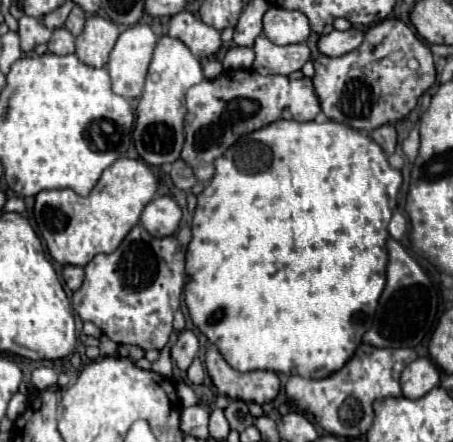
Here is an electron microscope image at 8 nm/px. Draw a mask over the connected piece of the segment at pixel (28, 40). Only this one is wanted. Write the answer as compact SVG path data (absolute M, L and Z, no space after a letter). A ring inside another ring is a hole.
M33 16L19 18L19 40L23 54L31 54L37 44L45 44L49 38L51 38L51 30L45 28L39 18Z

